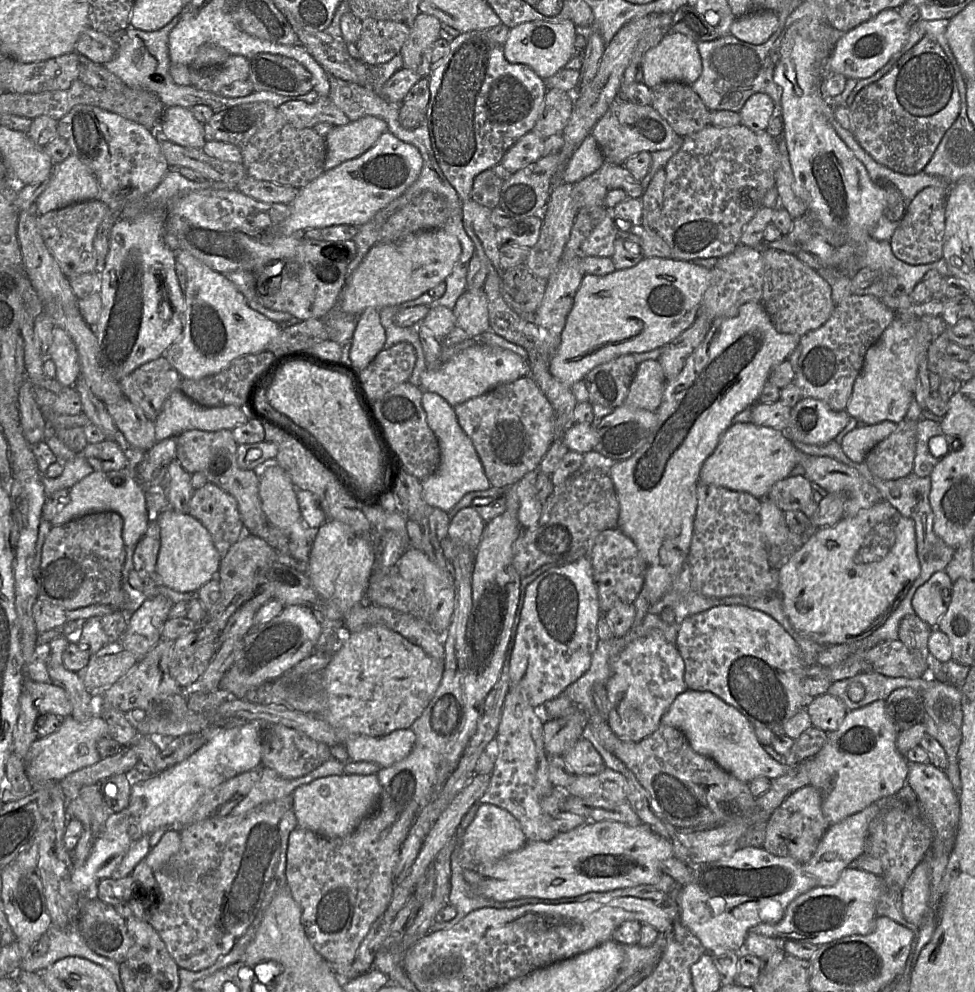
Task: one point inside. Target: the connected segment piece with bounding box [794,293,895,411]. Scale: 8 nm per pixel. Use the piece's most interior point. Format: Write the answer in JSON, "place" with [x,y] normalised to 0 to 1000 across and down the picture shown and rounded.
{"place":[853,359]}

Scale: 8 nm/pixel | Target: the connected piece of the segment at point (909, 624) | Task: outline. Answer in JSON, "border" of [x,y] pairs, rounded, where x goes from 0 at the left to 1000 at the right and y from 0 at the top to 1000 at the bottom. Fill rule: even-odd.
{"border":[[[941,619],[930,620],[926,623],[922,631],[922,644],[939,663],[949,677],[952,674],[953,652],[952,646],[956,633]]]}

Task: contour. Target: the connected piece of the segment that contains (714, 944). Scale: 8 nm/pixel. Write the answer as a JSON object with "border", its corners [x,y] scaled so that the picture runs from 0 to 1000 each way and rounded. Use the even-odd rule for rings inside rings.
{"border":[[[763,853],[748,864],[712,873],[711,887],[695,894],[695,923],[697,929],[719,949],[727,962],[732,958],[760,959],[771,934],[786,930],[788,926],[801,928],[806,915],[814,906],[838,893],[837,886],[828,881],[823,871],[814,865],[795,863],[782,854]]]}

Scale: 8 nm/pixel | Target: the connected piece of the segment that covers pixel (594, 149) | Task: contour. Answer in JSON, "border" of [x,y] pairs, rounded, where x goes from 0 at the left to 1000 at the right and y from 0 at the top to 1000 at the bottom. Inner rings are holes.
{"border":[[[604,136],[573,170],[568,178],[568,184],[573,181],[585,185],[591,184],[612,172],[619,162],[611,141]]]}

